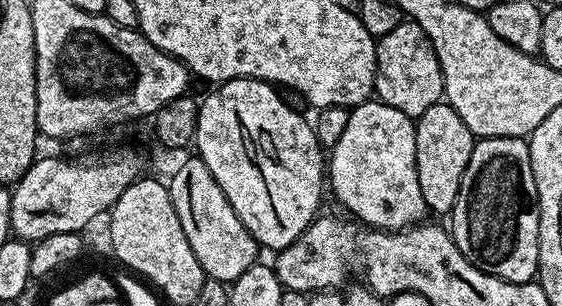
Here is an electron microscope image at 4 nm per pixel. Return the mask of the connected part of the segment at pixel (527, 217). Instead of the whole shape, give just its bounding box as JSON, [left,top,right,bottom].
[450,137,540,284]

